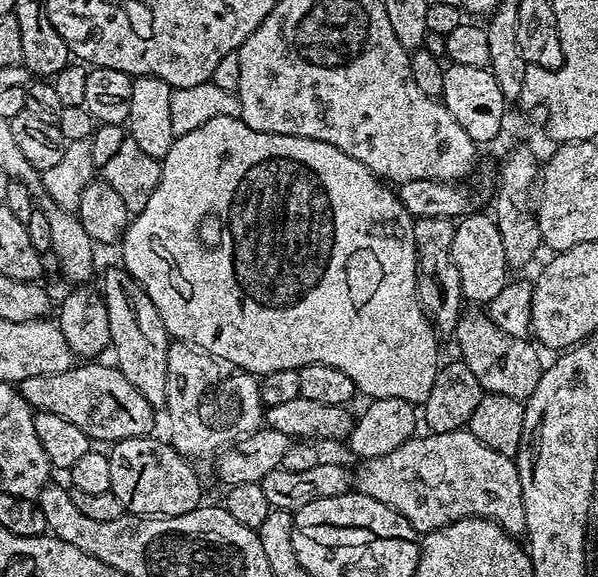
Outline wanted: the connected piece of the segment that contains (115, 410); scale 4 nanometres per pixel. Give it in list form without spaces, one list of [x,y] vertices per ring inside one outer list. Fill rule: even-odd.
[[[81,362],[59,374],[27,378],[20,381],[19,391],[30,408],[39,412],[59,414],[59,418],[67,418],[67,422],[79,426],[79,430],[83,430],[83,434],[87,434],[90,441],[109,440],[108,442],[116,442],[136,436],[150,435],[154,431],[155,410],[147,402],[147,398],[143,398],[143,394],[139,394],[139,390],[135,390],[135,386],[131,386],[131,382],[127,382],[127,378],[123,378],[121,371],[112,363],[97,363],[101,362]]]

